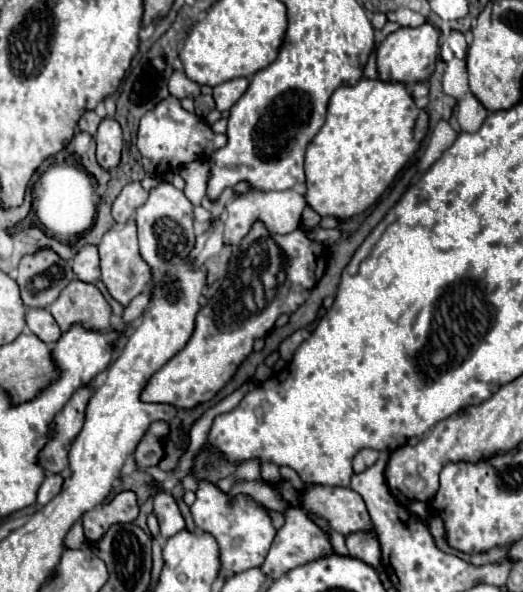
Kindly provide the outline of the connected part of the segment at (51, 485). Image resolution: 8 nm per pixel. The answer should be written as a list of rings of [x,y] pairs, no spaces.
[[[49,474],[49,476],[43,480],[43,484],[39,486],[39,490],[37,490],[37,504],[39,504],[39,506],[45,506],[45,504],[61,490],[61,484],[63,484],[63,478],[61,478],[61,476]]]

